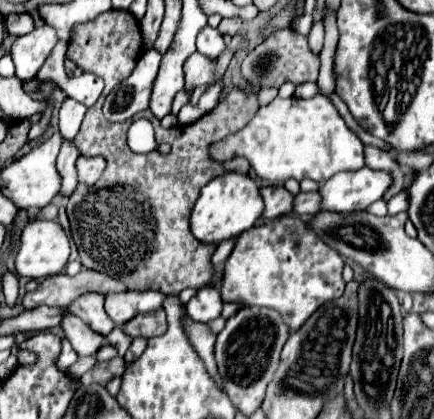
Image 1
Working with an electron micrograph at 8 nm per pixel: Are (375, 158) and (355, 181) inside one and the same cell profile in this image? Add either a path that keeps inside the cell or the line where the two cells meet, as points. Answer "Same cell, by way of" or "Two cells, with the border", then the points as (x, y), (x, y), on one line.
Two cells, with the border (365, 165), (373, 169), (391, 171), (394, 181), (392, 182), (391, 189), (387, 191), (387, 194), (384, 194), (383, 198)

